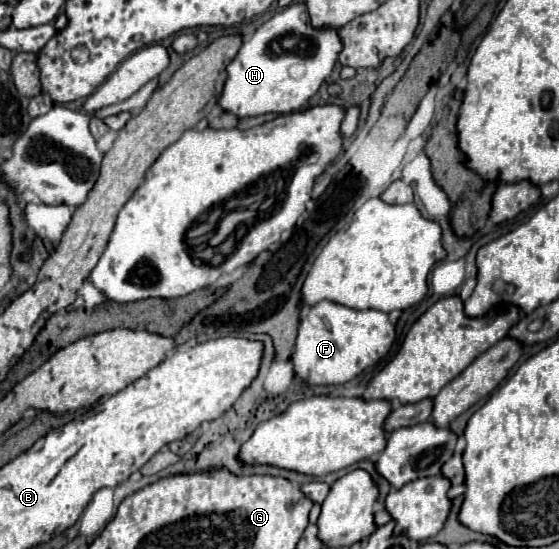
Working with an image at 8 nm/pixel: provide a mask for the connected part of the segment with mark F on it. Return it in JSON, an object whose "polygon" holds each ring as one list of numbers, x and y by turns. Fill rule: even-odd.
{"polygon":[[321,301,317,305,309,307,309,313,301,321,297,345,291,355,293,365,295,365,295,375,311,385,339,385,339,383,351,381,363,369,384,359,392,349,393,341,396,341,395,326,389,321,387,313,373,311,373,309,355,311,351,307,345,307,345,305,339,305,333,301]]}

